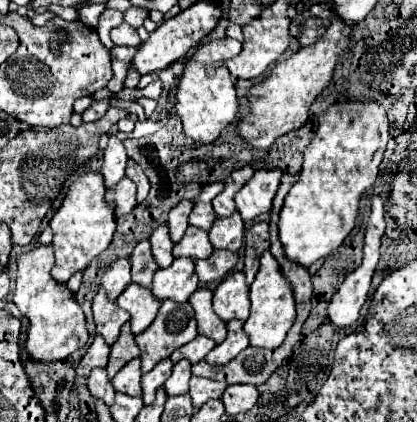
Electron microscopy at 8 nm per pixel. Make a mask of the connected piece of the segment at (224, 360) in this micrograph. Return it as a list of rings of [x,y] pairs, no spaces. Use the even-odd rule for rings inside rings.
[[[231,320],[231,322],[227,322],[227,338],[221,344],[217,344],[211,350],[211,354],[207,354],[205,360],[213,366],[229,364],[247,346],[249,346],[249,338],[245,338],[243,322],[241,320]]]

